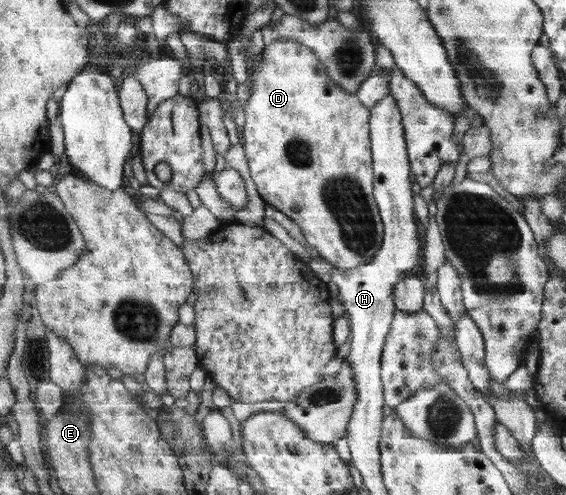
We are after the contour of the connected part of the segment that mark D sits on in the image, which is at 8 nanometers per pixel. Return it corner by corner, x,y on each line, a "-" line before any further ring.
281,40
266,46
261,53
262,58
257,66
249,66
249,82
252,86
252,94
245,104
246,122
242,130
242,138
246,150
246,156
250,172
258,193
264,198
266,204
271,204
295,220
304,233
307,244
316,248
322,258
334,264
337,268
349,269
371,262
384,242
384,222
380,215
380,207
374,194
374,164
372,156
372,142
370,137
371,111
361,103
357,95
351,95
339,86
328,73
324,62
308,46
294,40

